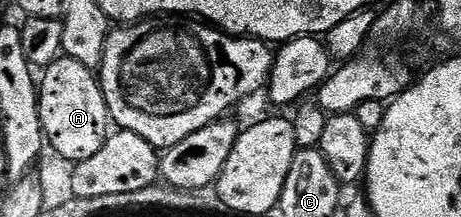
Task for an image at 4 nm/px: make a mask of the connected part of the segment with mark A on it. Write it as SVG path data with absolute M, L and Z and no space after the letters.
M65 56L57 58L40 74L38 107L43 139L55 155L75 164L96 156L104 148L112 130L110 113L102 95L102 83L95 71L88 69L80 60Z

